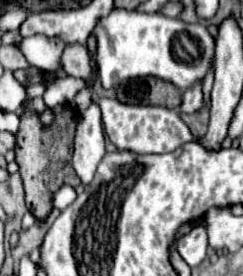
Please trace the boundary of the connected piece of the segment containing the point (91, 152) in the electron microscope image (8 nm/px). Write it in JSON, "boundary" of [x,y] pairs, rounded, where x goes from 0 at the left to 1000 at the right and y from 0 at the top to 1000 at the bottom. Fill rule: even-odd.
{"boundary":[[[366,384],[325,420],[309,558],[300,558],[300,609],[350,674],[383,652],[391,609],[424,572],[424,558],[432,558],[432,478],[416,442],[416,406],[399,384]]]}

